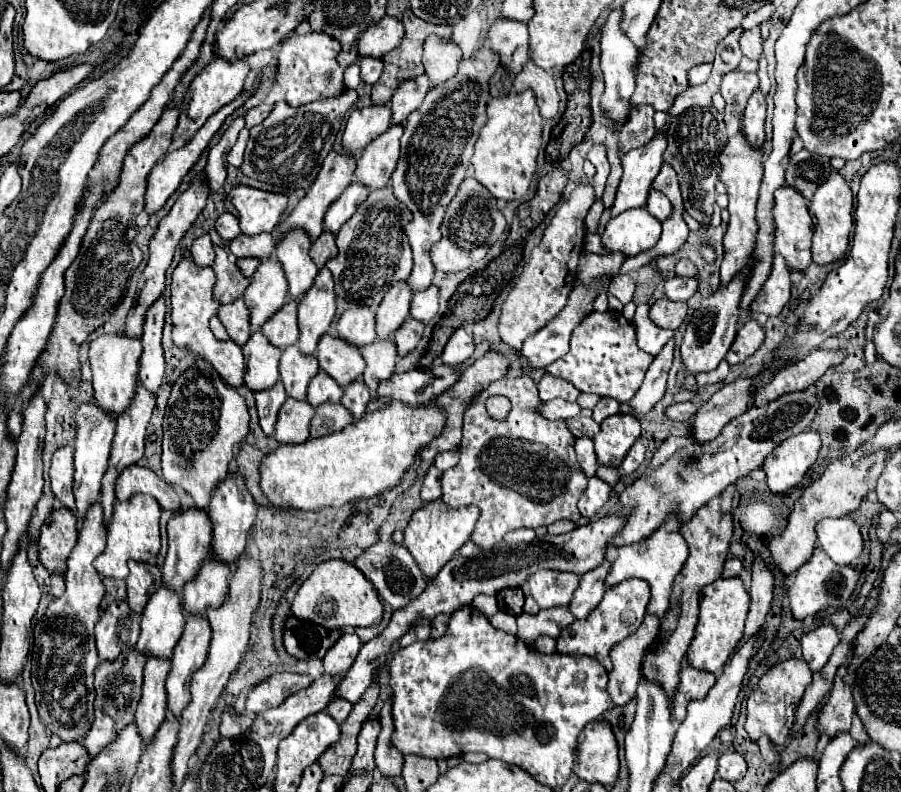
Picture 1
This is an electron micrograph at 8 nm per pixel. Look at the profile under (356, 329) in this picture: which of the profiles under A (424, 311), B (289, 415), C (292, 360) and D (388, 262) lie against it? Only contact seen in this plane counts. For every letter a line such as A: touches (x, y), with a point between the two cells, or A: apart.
A: apart
B: apart
C: apart
D: touches (362, 305)

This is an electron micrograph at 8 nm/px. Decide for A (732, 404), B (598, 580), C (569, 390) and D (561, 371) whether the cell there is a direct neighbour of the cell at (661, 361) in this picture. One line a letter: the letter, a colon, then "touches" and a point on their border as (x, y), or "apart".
A: apart
B: apart
C: apart
D: touches (643, 380)

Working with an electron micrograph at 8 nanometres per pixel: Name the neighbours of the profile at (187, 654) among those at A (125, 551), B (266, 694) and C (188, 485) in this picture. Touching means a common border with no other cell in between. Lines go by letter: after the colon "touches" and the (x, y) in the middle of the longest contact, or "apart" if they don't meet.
A: apart
B: apart
C: apart

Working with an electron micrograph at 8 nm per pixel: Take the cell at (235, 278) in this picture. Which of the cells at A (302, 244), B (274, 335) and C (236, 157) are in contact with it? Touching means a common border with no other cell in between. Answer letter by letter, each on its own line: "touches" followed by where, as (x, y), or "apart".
A: apart
B: apart
C: apart

